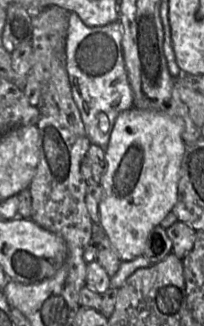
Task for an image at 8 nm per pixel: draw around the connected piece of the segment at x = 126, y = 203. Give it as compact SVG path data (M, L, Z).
M132 107L121 112L116 118L114 128L110 136L110 141L107 148L105 149L106 170L100 180L100 185L103 189L103 195L99 204L99 214L100 224L107 233L112 246L115 248L122 261L131 261L139 256L142 256L149 233L153 230L154 227L161 223L161 221L169 212L172 211L172 208L177 201L181 165L186 148L186 144L182 138L183 130L184 125L182 119L155 110Z

